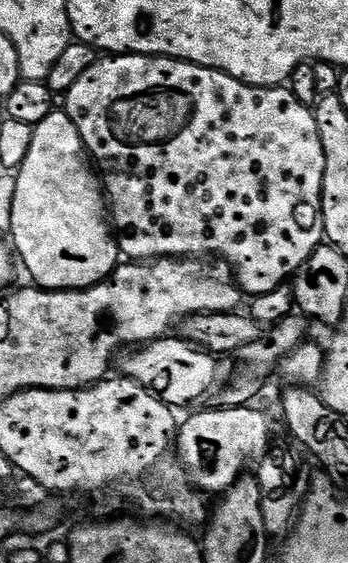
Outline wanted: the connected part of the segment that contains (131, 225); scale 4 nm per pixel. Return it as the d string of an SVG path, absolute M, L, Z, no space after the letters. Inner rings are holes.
M112 55L111 57L101 58L93 67L86 69L86 73L82 73L82 77L78 77L78 81L74 85L70 85L70 89L63 96L62 102L64 102L62 103L63 110L68 112L70 121L74 121L74 125L82 137L84 150L94 160L95 166L102 176L102 186L106 196L106 203L110 208L110 222L115 234L118 236L118 246L121 256L127 257L132 261L164 261L169 257L219 257L223 262L234 268L235 274L238 276L238 286L241 292L245 296L255 297L270 294L271 291L283 288L303 268L304 262L316 252L316 248L325 242L322 201L324 200L326 153L322 149L322 137L318 137L318 121L316 120L315 110L302 105L302 101L298 101L298 97L294 97L294 93L287 86L251 87L221 71L215 71L202 65L187 63L181 59L167 59L165 55Z

